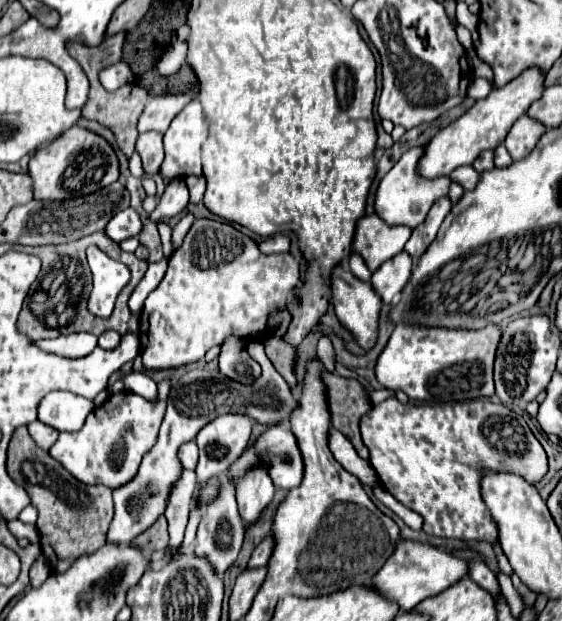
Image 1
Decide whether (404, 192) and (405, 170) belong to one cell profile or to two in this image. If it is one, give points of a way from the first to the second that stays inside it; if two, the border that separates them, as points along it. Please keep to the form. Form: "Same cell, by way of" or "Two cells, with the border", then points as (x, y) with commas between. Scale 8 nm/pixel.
Same cell, by way of (411, 184)

